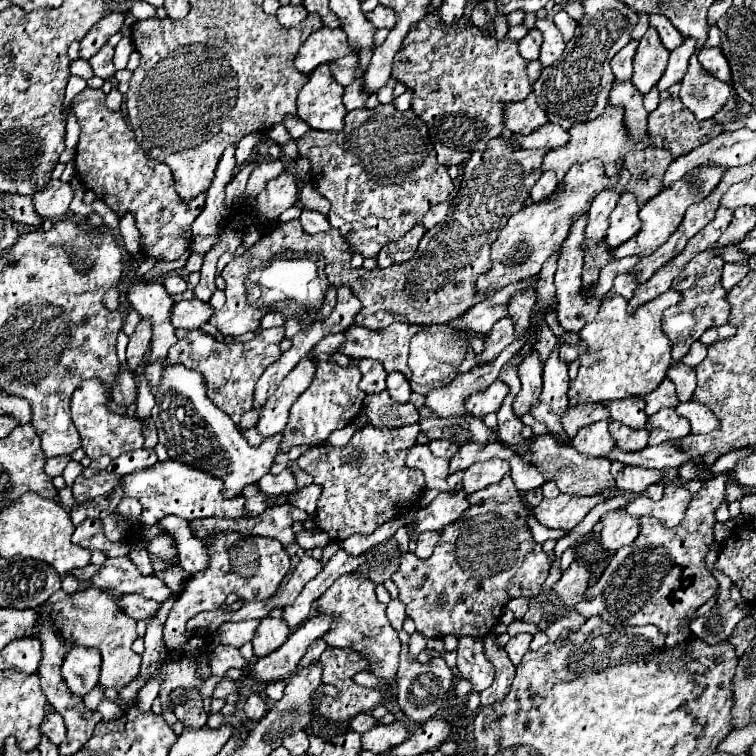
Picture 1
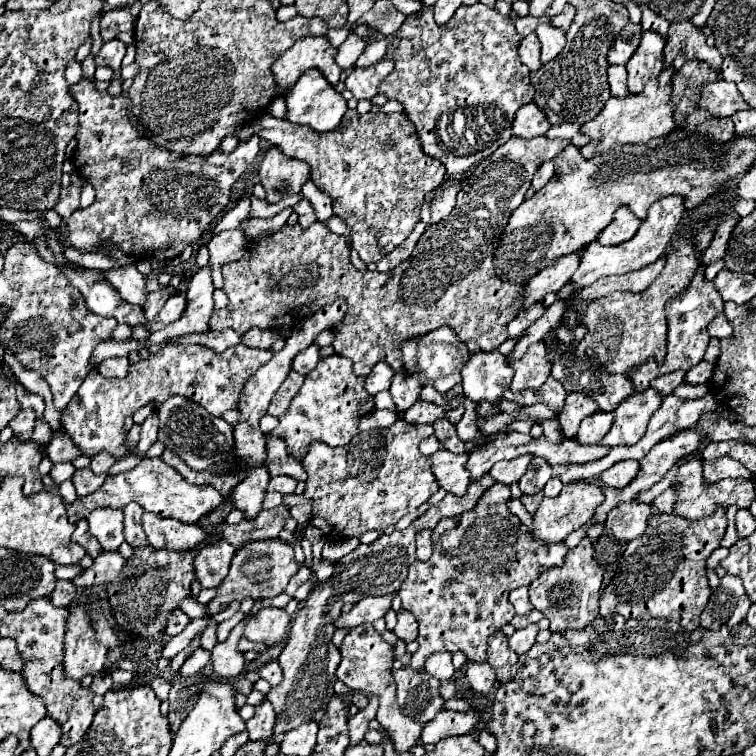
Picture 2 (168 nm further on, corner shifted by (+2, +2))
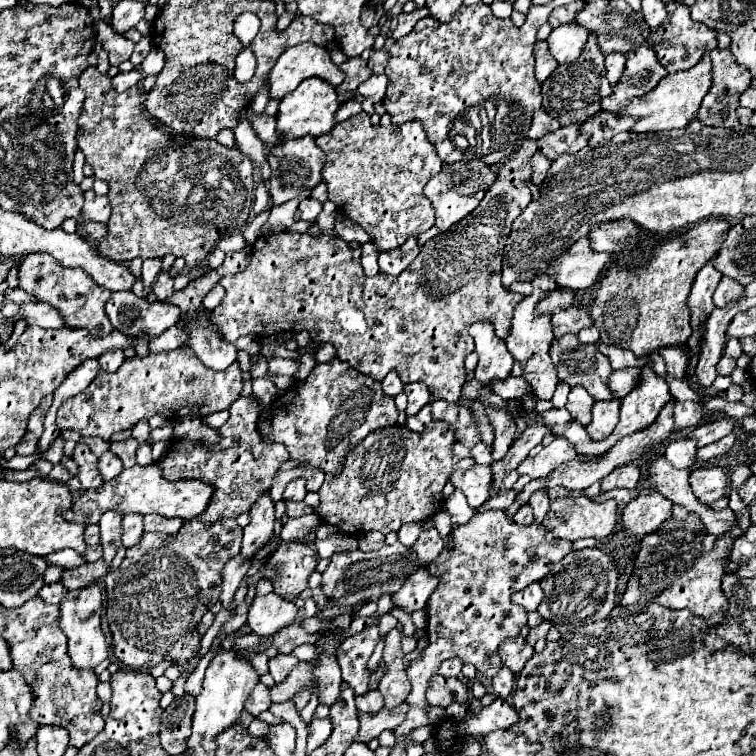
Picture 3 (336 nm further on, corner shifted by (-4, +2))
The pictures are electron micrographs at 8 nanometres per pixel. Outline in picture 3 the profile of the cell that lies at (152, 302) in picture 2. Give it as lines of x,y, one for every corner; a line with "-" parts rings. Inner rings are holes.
160,272
158,278
156,278
156,282
154,282
154,286
152,286
152,290
154,290
154,294
156,294
160,300
166,300
166,298
172,296
172,292
174,292
172,284
174,284
174,280
172,280
170,272

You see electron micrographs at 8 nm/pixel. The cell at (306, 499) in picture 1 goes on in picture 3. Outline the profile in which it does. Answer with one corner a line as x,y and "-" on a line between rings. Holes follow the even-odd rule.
286,502
286,514
290,518
300,518
300,516
312,514
312,512
314,512
314,508
304,504
304,502

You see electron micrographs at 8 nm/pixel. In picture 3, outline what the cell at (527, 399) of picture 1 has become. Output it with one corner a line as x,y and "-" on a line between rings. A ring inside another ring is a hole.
540,274
532,280
532,294
524,296
522,302
516,304
514,308
514,318
512,318
512,326
510,326
510,334
506,338
506,346
510,350
510,354
524,366
524,378
526,382
532,386
534,390
534,396
538,400
550,400
554,390
556,390
556,384
558,384
558,376
556,376
556,366
552,364
550,360
550,344
554,340
554,334
552,334
552,314
536,314
536,306
538,302
542,302
552,290
558,288
556,280
548,278
546,274

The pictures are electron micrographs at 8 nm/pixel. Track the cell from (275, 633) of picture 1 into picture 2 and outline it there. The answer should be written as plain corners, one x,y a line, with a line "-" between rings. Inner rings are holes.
262,608
246,624
244,636
250,642
272,648
288,638
290,616
282,608

